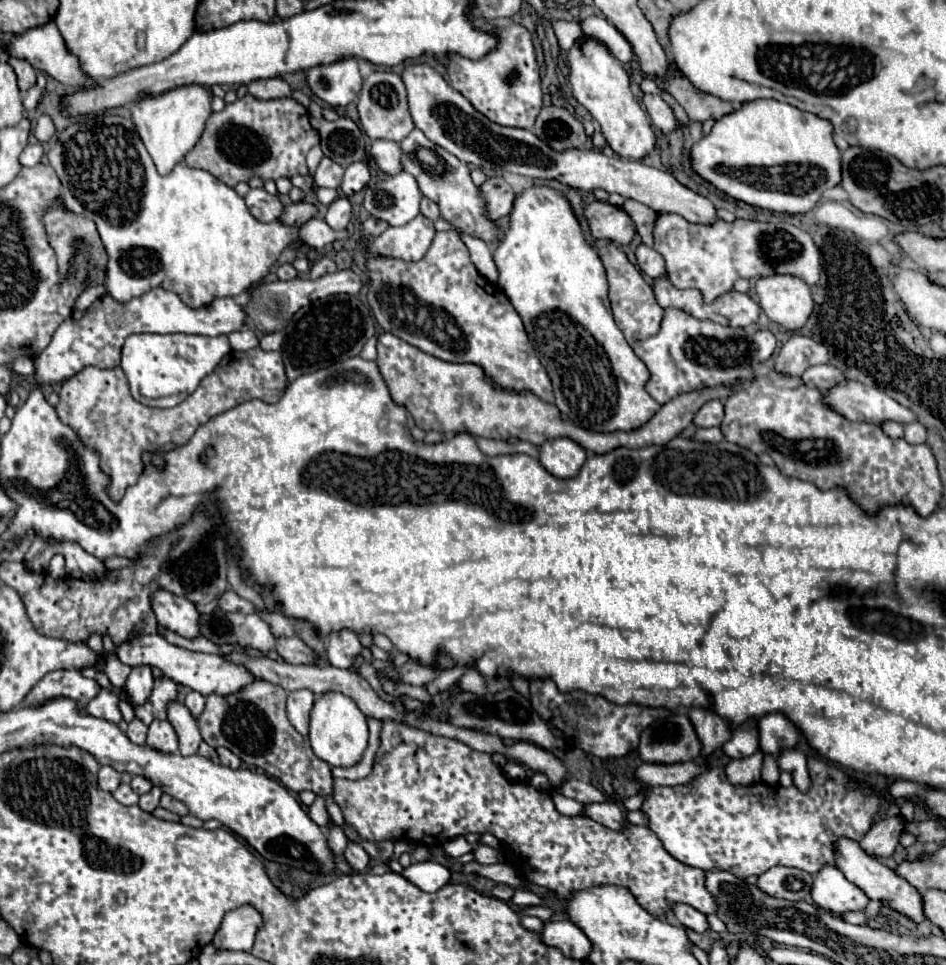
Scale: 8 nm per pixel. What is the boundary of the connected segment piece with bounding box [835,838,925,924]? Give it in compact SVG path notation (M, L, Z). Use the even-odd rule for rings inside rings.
M847 838L837 840L835 850L837 850L837 868L845 874L845 878L849 882L853 882L855 886L859 886L867 894L867 898L877 900L877 902L889 906L891 910L907 916L915 924L919 924L919 922L925 920L925 912L921 912L921 892L915 886L911 886L905 878L897 876L891 868L887 868L885 864L881 864L877 858L865 854L861 850L861 846L857 842L853 842L853 840L847 840Z

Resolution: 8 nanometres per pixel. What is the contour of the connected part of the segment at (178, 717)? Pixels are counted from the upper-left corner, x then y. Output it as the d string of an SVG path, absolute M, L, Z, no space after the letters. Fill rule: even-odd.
M173 702L169 706L169 712L167 712L167 720L171 722L171 726L175 728L177 736L179 736L179 752L183 756L193 756L197 754L197 748L199 744L203 742L201 734L199 734L199 728L197 728L197 722L195 718L191 716L191 712L179 704L179 702Z

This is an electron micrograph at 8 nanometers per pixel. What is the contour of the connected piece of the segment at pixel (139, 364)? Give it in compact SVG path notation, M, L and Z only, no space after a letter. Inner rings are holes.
M131 334L123 344L121 368L129 380L131 396L137 402L149 402L171 394L191 394L199 382L213 372L225 354L229 354L227 336L189 336L189 334Z

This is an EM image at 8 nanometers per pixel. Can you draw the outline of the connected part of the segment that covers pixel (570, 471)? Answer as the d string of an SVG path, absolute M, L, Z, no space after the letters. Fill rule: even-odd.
M571 438L547 440L539 448L539 462L557 478L573 478L585 462L585 448Z

